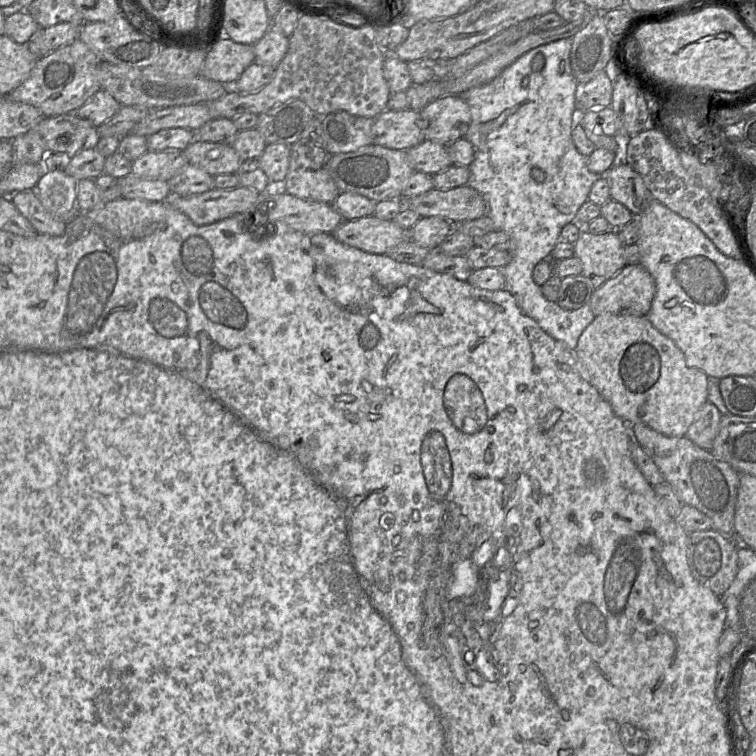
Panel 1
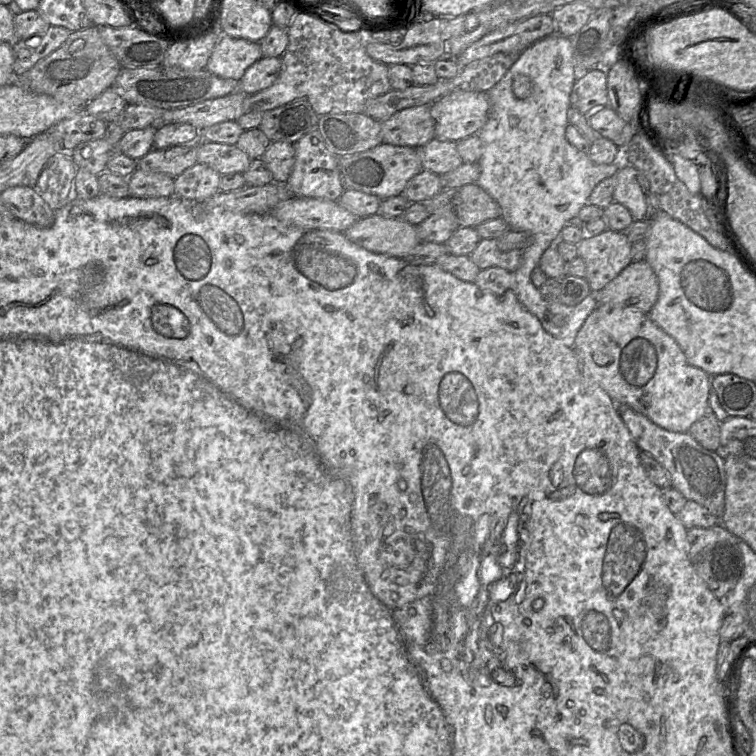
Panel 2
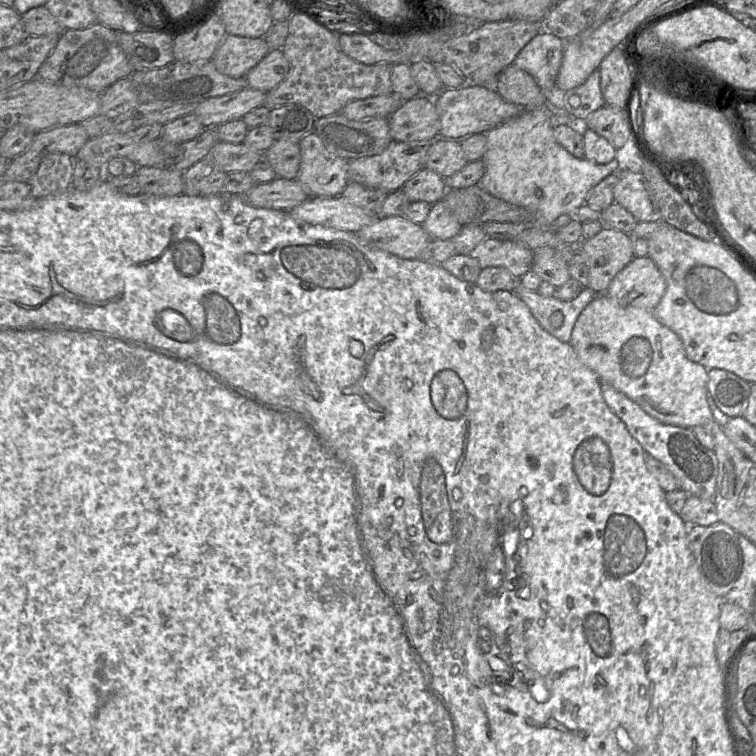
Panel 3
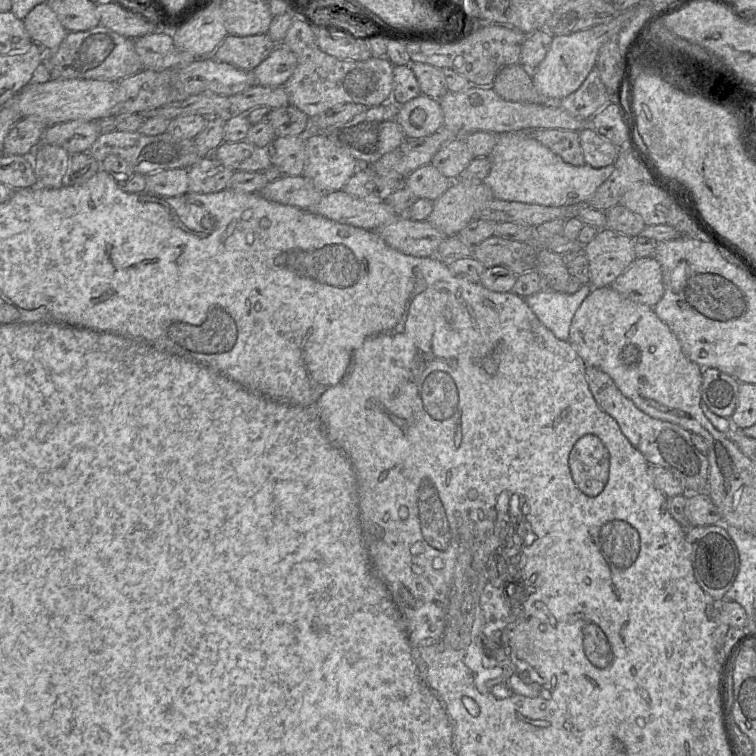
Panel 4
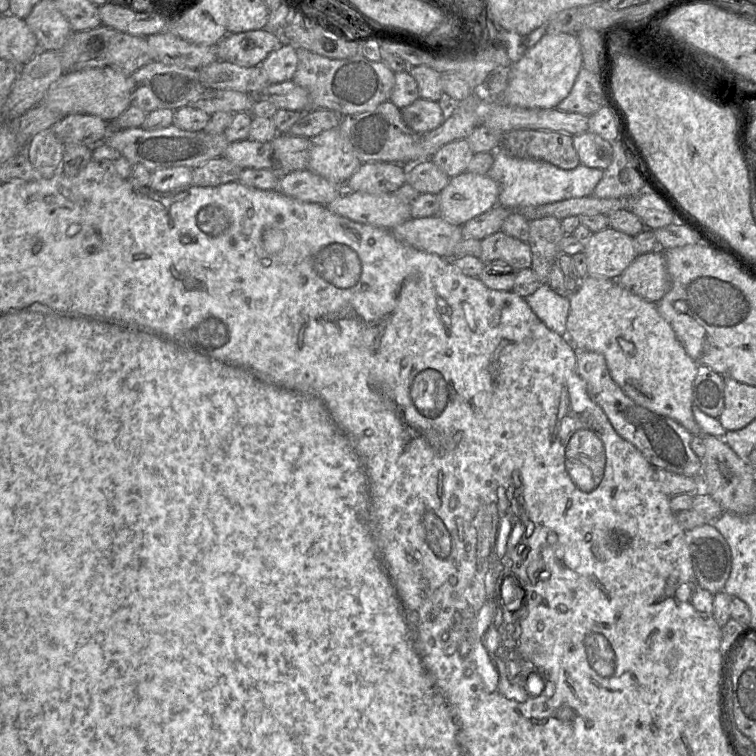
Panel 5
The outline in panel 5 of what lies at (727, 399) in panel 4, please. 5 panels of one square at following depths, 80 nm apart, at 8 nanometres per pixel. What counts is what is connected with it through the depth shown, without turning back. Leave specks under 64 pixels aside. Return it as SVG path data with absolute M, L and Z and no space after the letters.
M698 365L693 382L693 405L705 414L718 418L724 408L724 377L704 365Z

